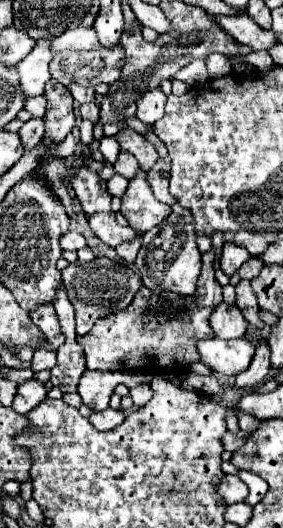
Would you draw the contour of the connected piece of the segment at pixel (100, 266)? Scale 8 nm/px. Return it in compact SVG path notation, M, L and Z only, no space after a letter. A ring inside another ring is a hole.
M95 257L91 263L85 263L85 265L69 263L61 271L61 275L63 275L65 289L69 293L69 299L75 307L77 335L89 333L89 329L99 317L105 317L109 313L119 313L121 309L129 307L135 293L141 289L141 275L137 275L129 267L119 265L109 257Z

